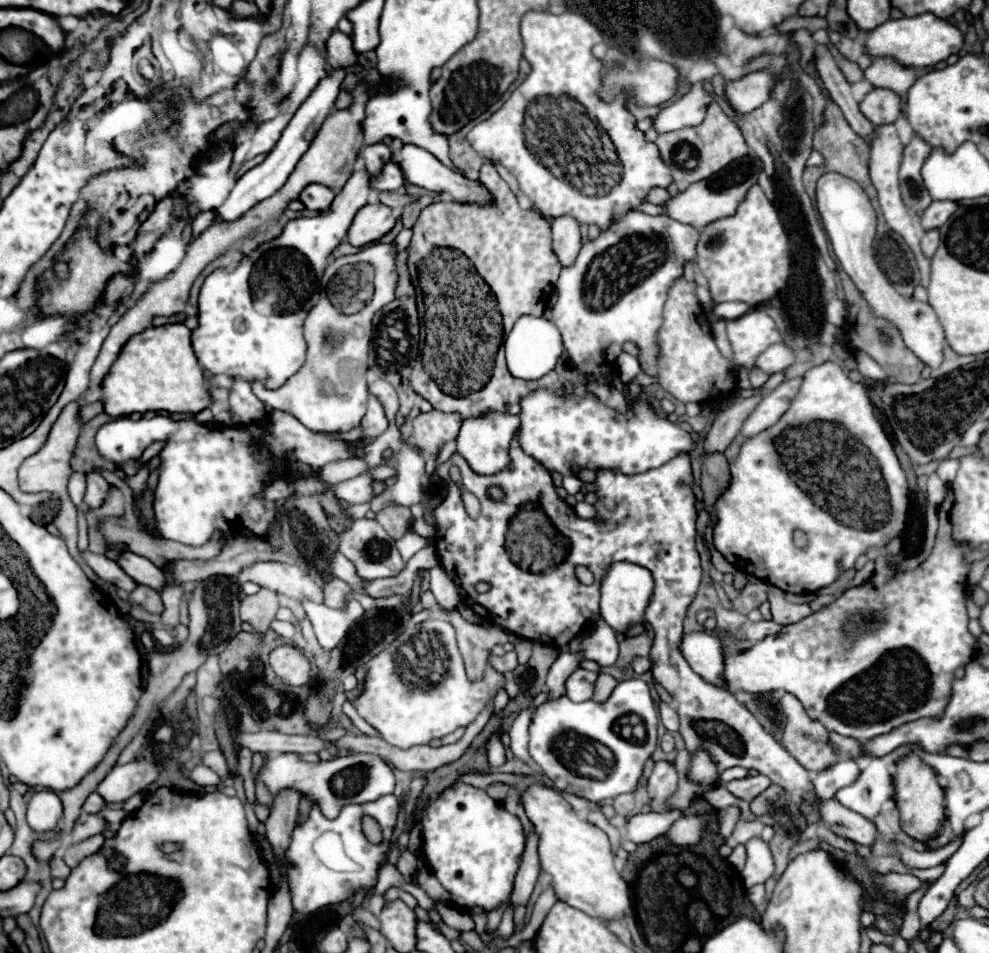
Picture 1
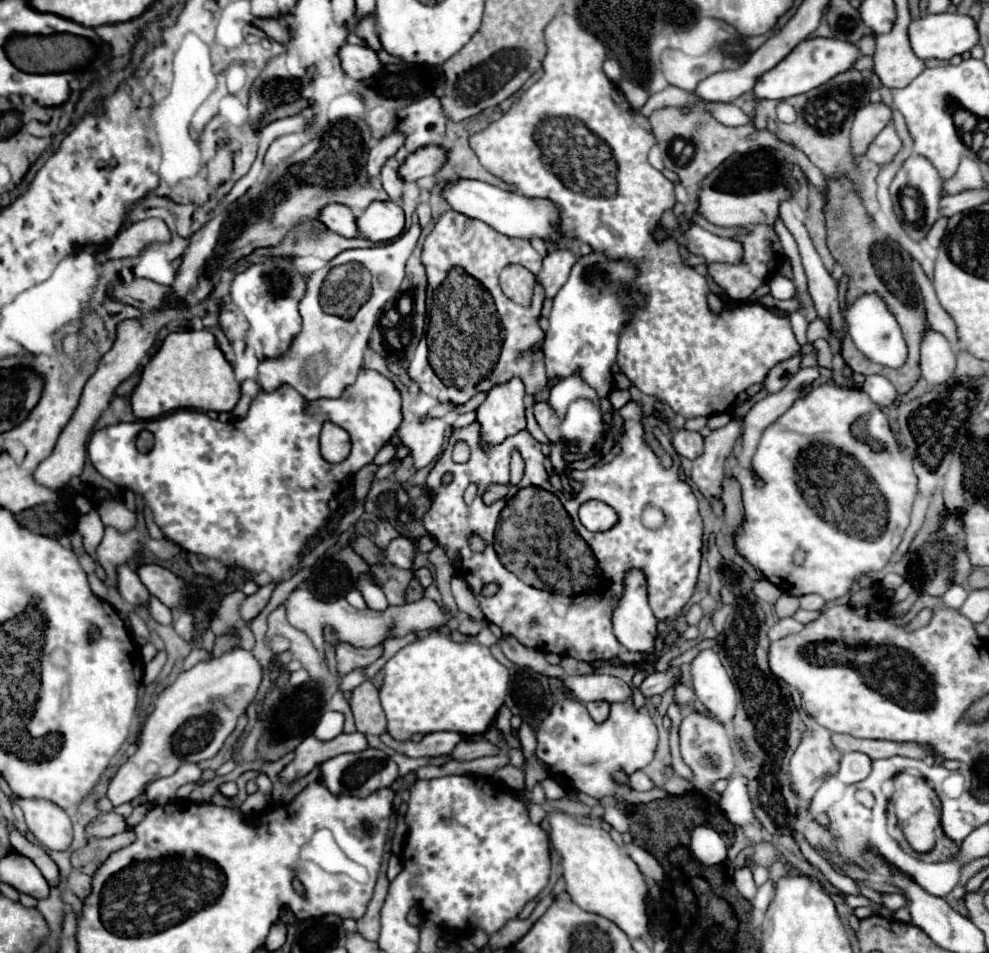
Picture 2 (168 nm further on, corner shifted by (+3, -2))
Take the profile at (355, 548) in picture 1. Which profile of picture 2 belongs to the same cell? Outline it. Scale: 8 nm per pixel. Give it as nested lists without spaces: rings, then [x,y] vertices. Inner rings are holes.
[[[407,536],[395,538],[385,550],[387,564],[393,564],[397,568],[411,568],[413,558],[415,558],[415,544]]]

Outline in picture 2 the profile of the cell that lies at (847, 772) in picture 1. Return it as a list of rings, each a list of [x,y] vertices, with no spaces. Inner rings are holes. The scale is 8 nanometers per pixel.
[[[847,752],[841,758],[841,766],[839,766],[839,780],[843,780],[845,784],[855,784],[861,782],[869,776],[871,772],[871,758],[865,756],[863,752]]]

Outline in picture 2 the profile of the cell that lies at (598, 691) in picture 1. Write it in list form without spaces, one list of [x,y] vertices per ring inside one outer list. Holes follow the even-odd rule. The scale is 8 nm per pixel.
[[[589,702],[589,704],[585,704],[585,706],[587,706],[587,710],[589,710],[589,716],[591,716],[597,724],[601,724],[601,722],[607,720],[607,716],[609,716],[609,704],[607,704],[607,702]]]

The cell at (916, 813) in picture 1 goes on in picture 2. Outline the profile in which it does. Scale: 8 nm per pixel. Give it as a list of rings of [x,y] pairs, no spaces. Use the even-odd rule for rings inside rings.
[[[903,772],[895,778],[895,792],[891,796],[891,804],[895,806],[897,826],[905,834],[909,846],[915,852],[921,852],[921,854],[929,852],[935,846],[935,830],[941,824],[939,822],[941,820],[941,804],[939,804],[939,798],[937,798],[935,790],[925,786],[923,778],[915,778],[915,776]]]

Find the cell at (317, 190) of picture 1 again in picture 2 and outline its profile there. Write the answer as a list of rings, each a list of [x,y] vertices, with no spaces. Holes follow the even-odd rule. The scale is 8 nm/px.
[[[329,204],[329,206],[325,206],[323,210],[321,210],[321,222],[329,228],[329,230],[333,230],[333,232],[337,232],[337,234],[341,234],[341,236],[345,236],[345,238],[355,238],[355,236],[359,236],[359,232],[357,232],[357,218],[355,218],[355,214],[347,208],[347,206],[343,206],[343,204]]]

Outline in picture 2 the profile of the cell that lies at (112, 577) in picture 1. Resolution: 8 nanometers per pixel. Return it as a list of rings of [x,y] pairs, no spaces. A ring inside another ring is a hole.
[[[119,566],[117,568],[117,586],[119,586],[119,594],[123,596],[125,602],[129,602],[131,606],[149,606],[149,590],[143,586],[143,582],[139,580],[137,572],[131,570],[129,566]]]

